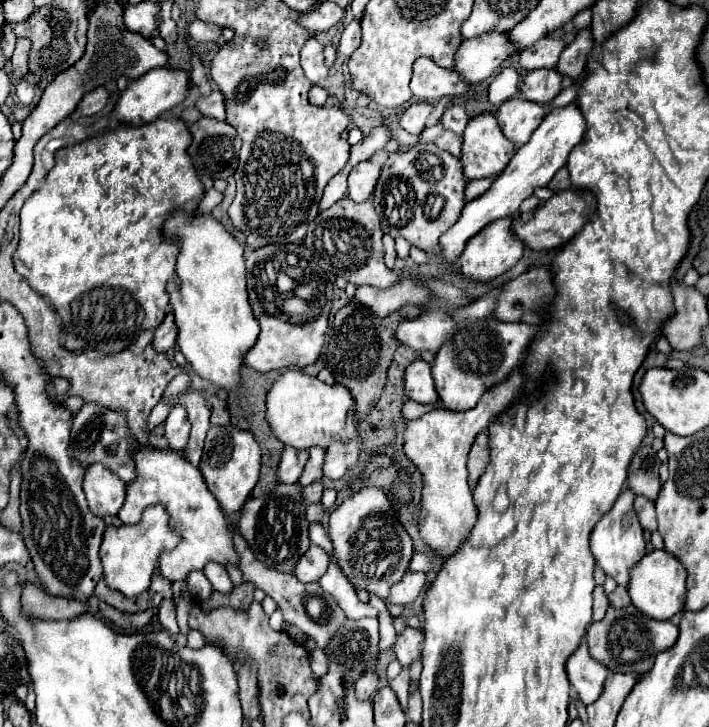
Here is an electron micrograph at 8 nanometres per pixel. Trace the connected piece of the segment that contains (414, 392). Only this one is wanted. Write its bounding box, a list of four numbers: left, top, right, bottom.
[404,360,438,404]

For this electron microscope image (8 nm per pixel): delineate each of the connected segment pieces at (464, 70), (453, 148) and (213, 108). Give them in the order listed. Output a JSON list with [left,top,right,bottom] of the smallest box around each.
[[454,30,518,84],[436,130,462,158],[196,92,226,120]]

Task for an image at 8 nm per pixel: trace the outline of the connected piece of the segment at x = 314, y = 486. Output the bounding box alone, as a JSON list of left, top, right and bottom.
[304,480,324,504]

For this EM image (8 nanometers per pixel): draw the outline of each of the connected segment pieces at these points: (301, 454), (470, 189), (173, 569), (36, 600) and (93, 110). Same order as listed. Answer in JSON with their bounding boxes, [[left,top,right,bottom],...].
[[278,446,308,484],[466,176,496,200],[118,448,238,582],[20,584,90,620],[78,88,108,116]]

